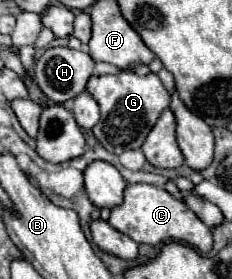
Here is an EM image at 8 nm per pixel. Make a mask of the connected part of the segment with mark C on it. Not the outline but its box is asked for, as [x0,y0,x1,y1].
[109,183,213,253]

